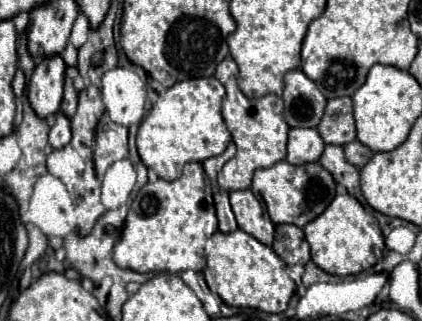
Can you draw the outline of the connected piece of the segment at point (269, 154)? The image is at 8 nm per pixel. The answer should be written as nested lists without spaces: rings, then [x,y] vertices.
[[[226,57],[216,67],[216,79],[224,85],[226,95],[222,101],[222,117],[232,133],[232,141],[236,143],[236,155],[222,167],[218,173],[218,183],[226,191],[248,189],[252,185],[252,175],[256,169],[272,167],[274,163],[286,157],[286,139],[288,139],[288,125],[284,120],[284,102],[278,95],[264,95],[260,99],[248,99],[236,83],[238,65],[232,57]]]

